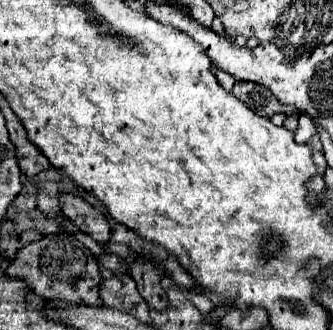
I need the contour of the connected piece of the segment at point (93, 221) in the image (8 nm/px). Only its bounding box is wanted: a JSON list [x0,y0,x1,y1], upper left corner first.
[60,194,110,244]

